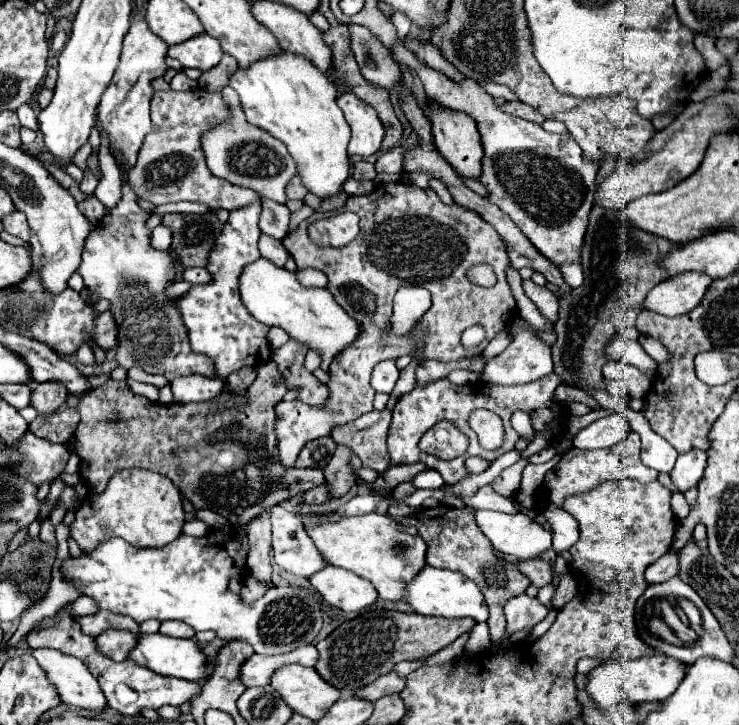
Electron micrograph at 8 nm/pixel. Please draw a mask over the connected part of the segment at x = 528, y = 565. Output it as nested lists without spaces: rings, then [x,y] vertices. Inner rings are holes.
[[[540,558],[516,562],[514,566],[516,566],[522,574],[526,574],[526,578],[530,580],[530,584],[534,584],[536,588],[542,588],[542,586],[546,586],[546,584],[552,582],[552,578],[550,578],[552,566],[550,566],[548,562],[544,562],[544,560],[540,560]]]

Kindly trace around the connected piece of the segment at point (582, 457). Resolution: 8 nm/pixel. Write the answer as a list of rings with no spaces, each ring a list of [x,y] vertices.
[[[630,430],[626,438],[620,442],[620,446],[604,448],[604,450],[570,450],[563,454],[557,464],[558,470],[551,469],[546,473],[546,486],[550,488],[550,500],[562,508],[564,500],[570,494],[590,492],[602,482],[618,482],[618,480],[636,480],[636,482],[656,482],[658,472],[652,468],[646,468],[640,462],[640,436]]]

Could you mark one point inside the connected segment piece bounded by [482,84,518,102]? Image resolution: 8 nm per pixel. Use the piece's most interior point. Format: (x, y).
(497, 91)

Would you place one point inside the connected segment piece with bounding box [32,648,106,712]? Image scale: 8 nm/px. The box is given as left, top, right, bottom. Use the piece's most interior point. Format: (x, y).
(75, 685)

